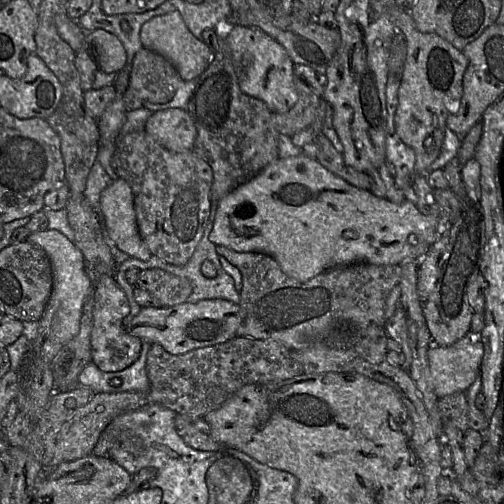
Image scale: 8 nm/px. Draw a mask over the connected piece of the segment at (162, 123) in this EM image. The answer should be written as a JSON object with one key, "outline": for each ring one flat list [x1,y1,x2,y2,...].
{"outline":[[185,109,155,111,147,119,144,130,164,148,173,152,192,150,196,127]]}

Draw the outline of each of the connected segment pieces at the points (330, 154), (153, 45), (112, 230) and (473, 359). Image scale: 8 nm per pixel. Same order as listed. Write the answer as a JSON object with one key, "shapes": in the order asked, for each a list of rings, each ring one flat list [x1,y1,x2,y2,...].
{"shapes":[[[322,132,315,135,313,142,318,146,316,160,326,170,358,189,370,190,369,176,349,166,344,161,342,154,335,150,330,140]],[[178,11,159,15,145,22,140,29,140,40,143,47,167,58,183,80,197,78,207,69,213,57,207,44,189,31]],[[121,178,113,181,102,191,100,205,108,234,116,246,132,258,148,261,151,253,139,234,129,184]],[[470,333,452,345,431,346,427,358,437,397,466,391,479,375,483,355,479,335]]]}

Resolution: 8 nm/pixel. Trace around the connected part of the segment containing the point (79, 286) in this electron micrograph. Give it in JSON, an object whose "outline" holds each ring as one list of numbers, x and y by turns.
{"outline":[[47,229,31,233,26,242,38,245,47,253,53,274,50,298,40,320,32,330,39,331,45,338,63,345,78,335,84,302,93,291,92,281,85,271,83,254,58,230]]}

